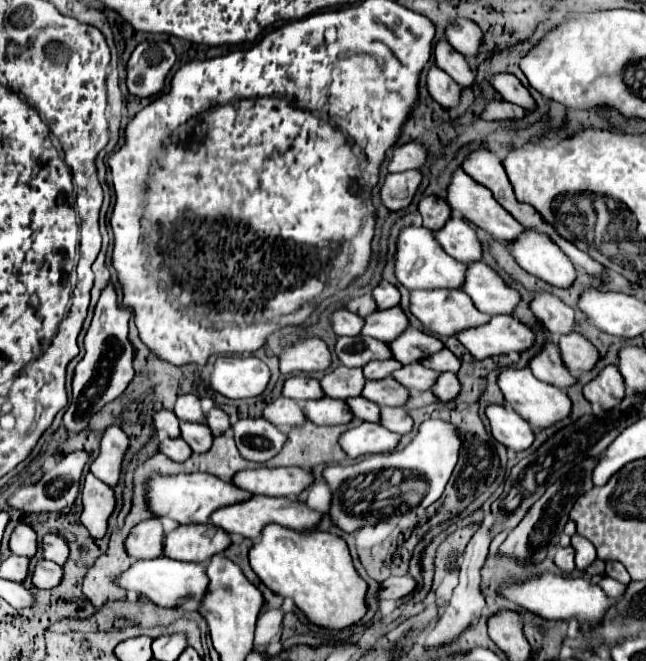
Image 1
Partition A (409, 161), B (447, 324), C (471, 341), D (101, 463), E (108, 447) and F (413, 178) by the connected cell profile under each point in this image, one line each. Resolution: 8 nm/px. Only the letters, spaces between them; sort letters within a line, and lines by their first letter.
A
B
C
D E
F

